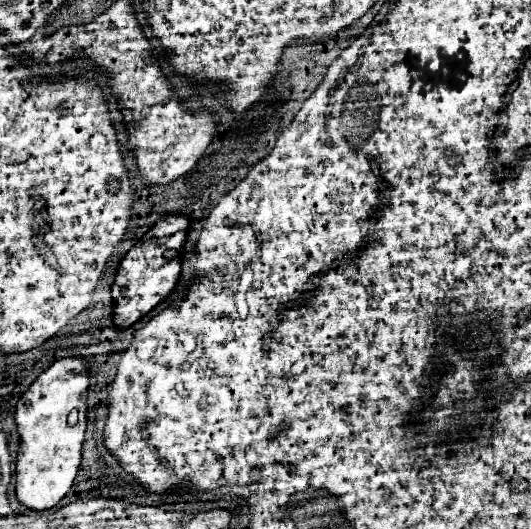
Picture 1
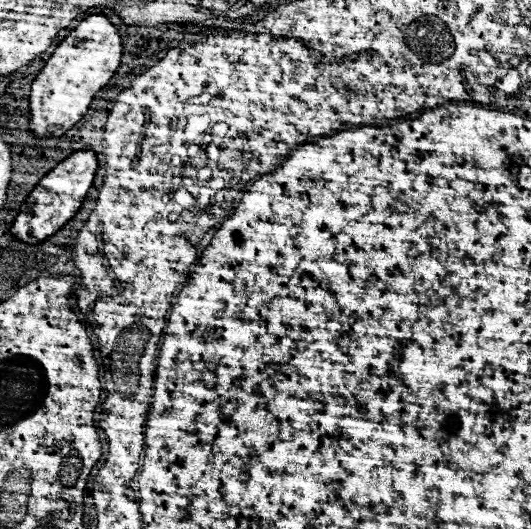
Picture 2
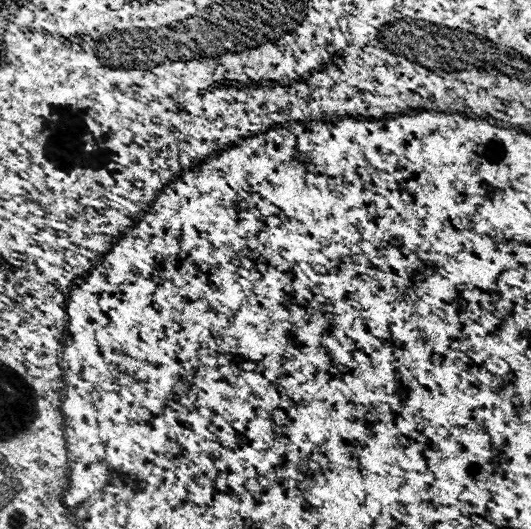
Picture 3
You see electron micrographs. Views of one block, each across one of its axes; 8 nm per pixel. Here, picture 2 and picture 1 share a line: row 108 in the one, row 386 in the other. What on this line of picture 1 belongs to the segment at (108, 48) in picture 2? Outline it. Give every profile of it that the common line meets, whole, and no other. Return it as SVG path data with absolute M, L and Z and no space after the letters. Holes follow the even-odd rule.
M62 358L42 372L16 404L14 420L20 434L16 456L16 498L28 510L54 508L74 484L86 434L88 380L88 364L84 358ZM72 410L78 410L76 426L68 426L66 420Z

